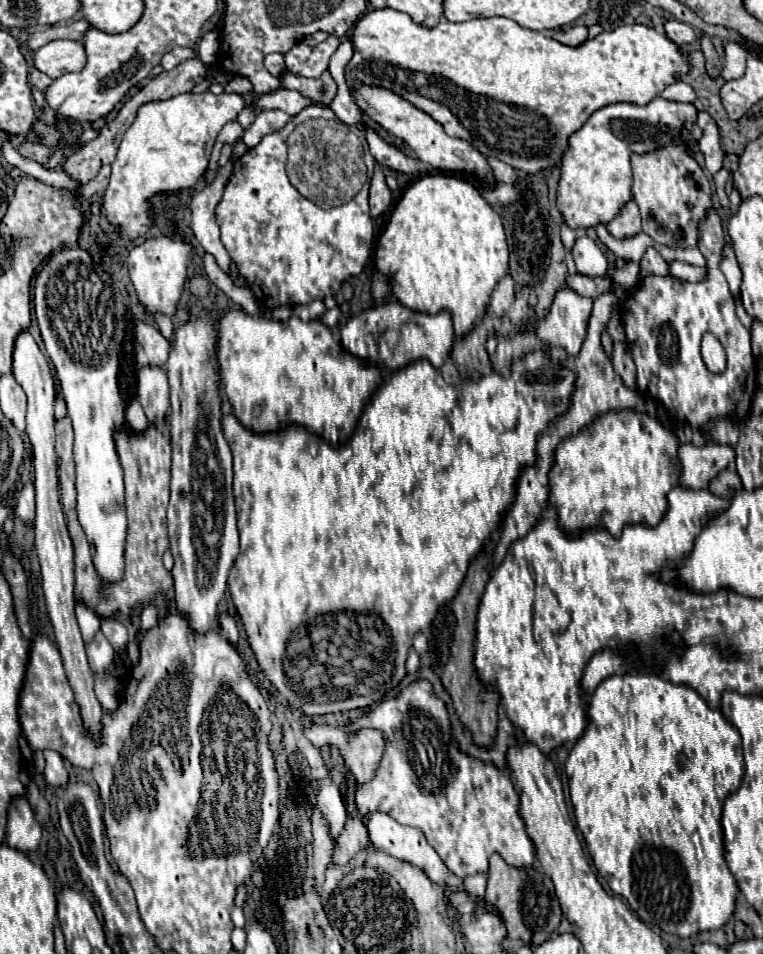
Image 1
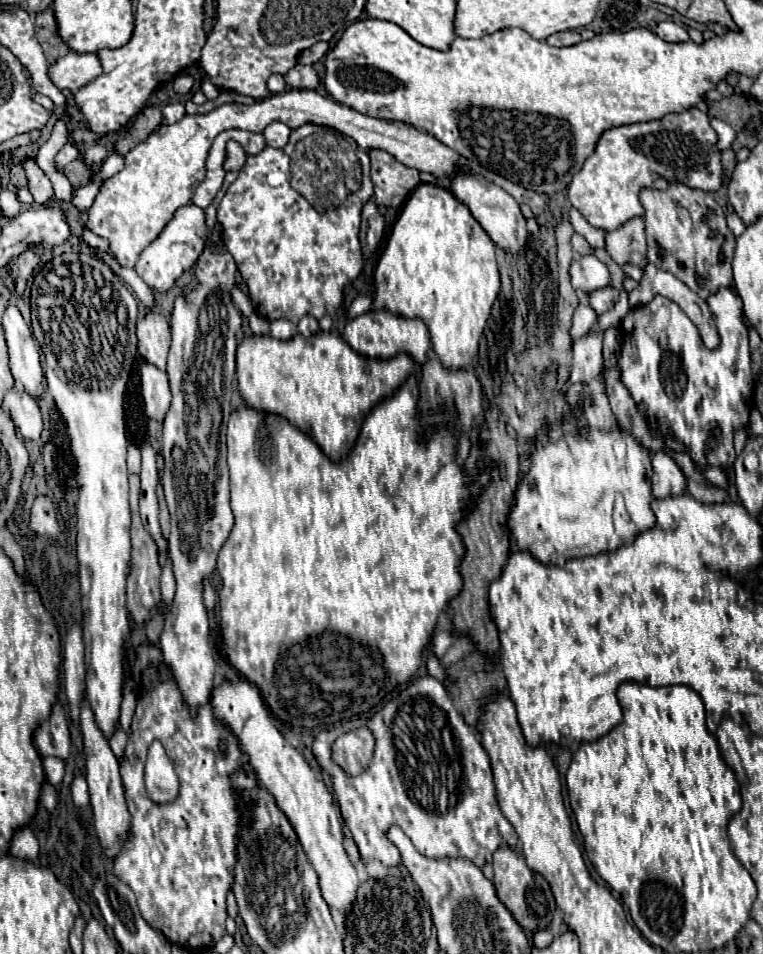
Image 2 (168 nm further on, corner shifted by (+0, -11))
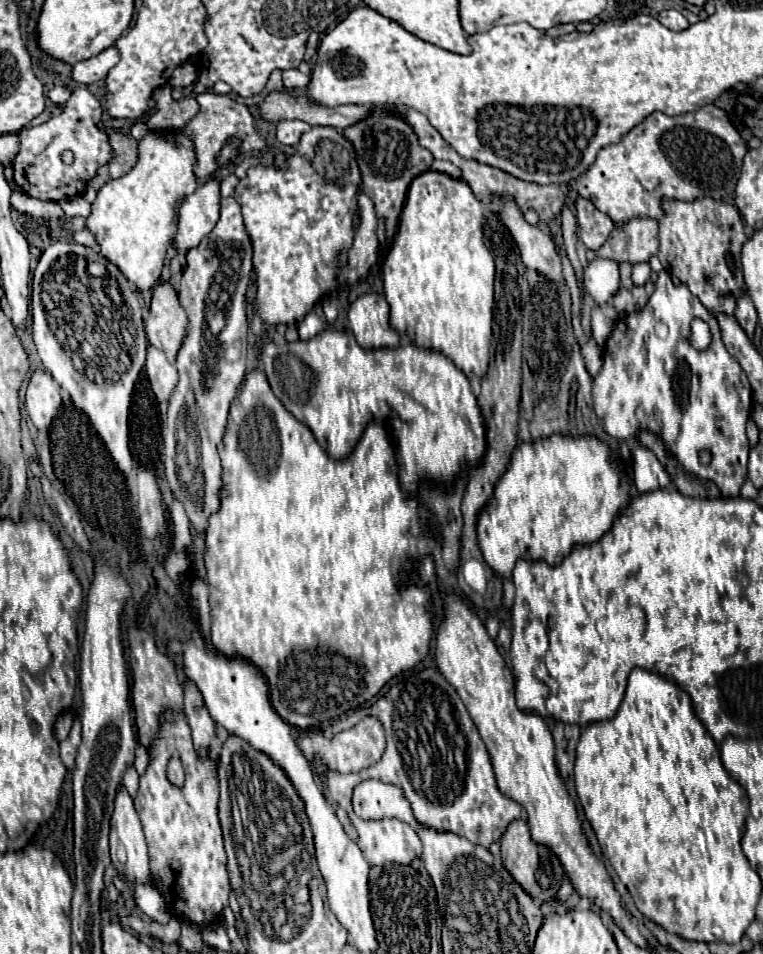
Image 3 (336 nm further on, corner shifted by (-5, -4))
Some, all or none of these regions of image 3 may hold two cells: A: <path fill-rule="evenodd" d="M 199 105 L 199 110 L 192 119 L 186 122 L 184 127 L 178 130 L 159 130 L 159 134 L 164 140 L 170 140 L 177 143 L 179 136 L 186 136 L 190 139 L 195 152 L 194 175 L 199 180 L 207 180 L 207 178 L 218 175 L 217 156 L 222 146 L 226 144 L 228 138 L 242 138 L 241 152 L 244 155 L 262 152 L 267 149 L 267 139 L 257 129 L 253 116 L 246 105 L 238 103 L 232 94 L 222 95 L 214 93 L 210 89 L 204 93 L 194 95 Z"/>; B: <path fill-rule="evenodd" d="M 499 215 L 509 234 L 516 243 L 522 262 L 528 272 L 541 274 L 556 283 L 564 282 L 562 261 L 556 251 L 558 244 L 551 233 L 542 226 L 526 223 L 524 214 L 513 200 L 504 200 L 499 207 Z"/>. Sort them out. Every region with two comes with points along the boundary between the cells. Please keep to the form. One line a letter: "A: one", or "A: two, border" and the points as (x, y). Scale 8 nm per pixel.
A: one
B: one

